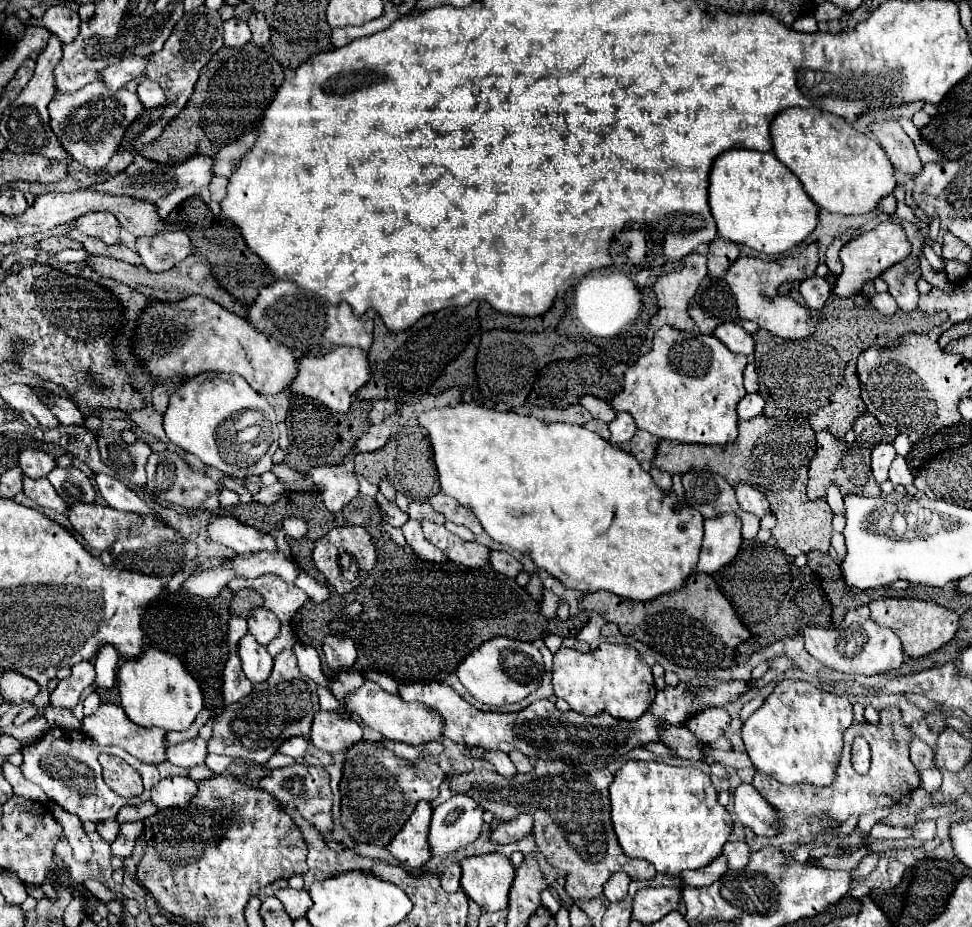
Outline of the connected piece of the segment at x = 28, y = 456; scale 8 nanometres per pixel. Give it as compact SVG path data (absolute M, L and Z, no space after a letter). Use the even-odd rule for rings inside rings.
M23 450L19 454L19 466L25 476L29 478L43 478L47 476L57 464L55 460L41 450Z

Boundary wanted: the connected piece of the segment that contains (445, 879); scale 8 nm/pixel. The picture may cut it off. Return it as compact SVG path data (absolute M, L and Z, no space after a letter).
M459 864L449 866L449 868L441 874L441 886L443 886L443 890L447 890L447 892L459 890L459 880L461 880L461 866L459 866Z

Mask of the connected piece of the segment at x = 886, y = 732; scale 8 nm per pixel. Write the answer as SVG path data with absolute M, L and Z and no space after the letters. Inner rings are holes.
M885 708L879 712L881 714L881 724L853 724L851 728L845 730L843 734L843 754L837 766L837 774L835 774L835 782L831 786L813 786L813 784L781 784L775 778L757 772L753 786L767 798L767 802L771 802L771 806L775 806L779 810L779 818L809 818L817 812L823 812L823 816L833 818L837 822L845 822L845 818L849 818L851 814L865 814L865 812L873 812L881 806L891 806L895 802L895 796L899 796L901 792L909 792L913 788L919 786L919 772L913 766L913 762L909 760L909 740L913 736L913 732L903 726L901 722L901 712L897 708ZM855 736L863 736L869 746L871 746L871 768L867 774L857 774L851 766L851 740Z

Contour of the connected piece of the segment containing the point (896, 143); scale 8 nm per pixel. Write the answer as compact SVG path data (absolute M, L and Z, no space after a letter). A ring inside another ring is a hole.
M885 122L885 124L873 124L871 126L877 142L885 148L889 160L893 162L895 170L905 172L909 178L915 178L923 164L915 152L915 146L911 138L903 132L899 122Z

